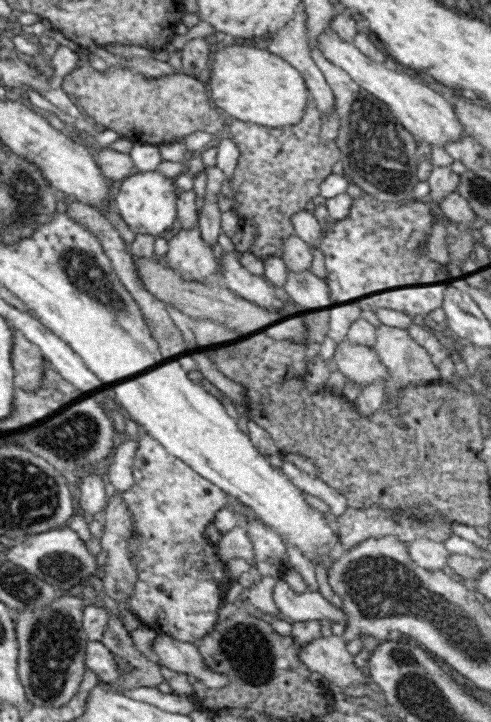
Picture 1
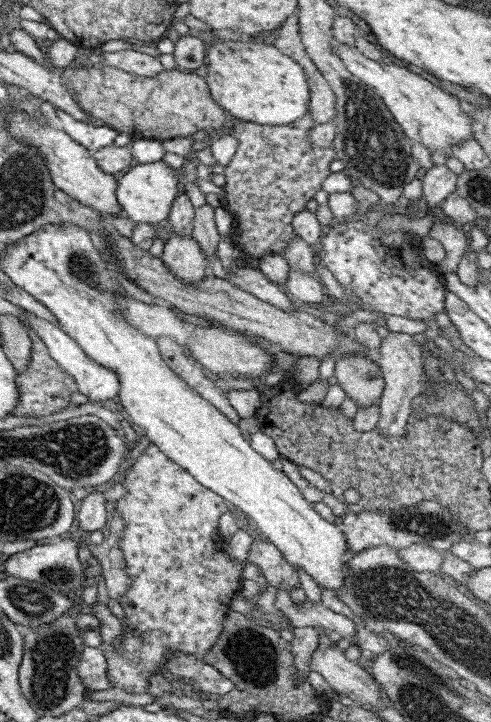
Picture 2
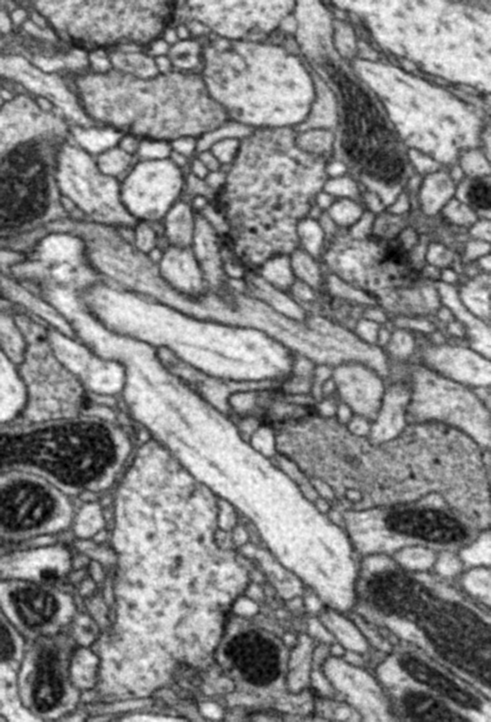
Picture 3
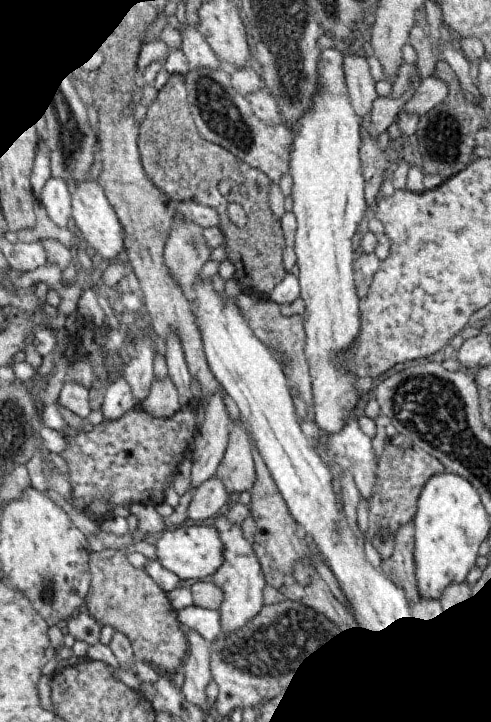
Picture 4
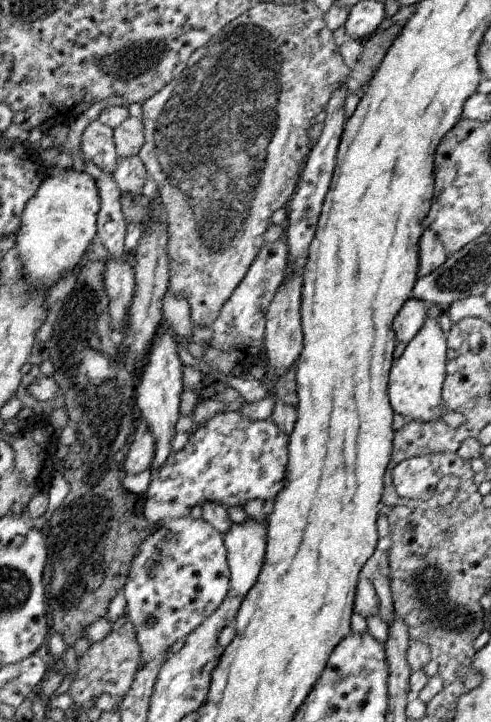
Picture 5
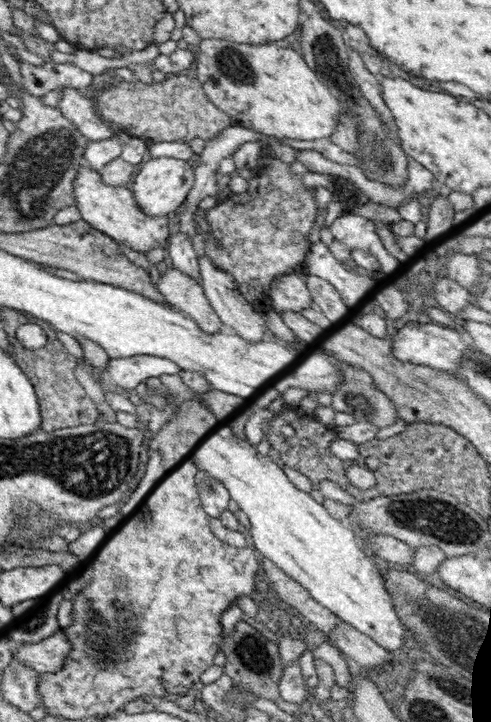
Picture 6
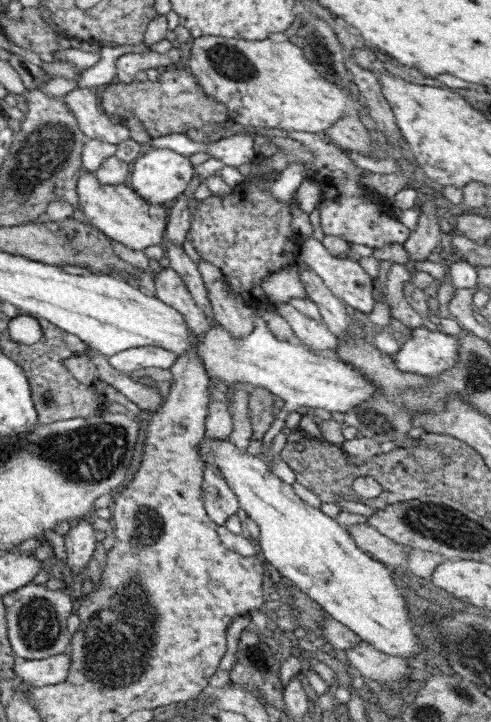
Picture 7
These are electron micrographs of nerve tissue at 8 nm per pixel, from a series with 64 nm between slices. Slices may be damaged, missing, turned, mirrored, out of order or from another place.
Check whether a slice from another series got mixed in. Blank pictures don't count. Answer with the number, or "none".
5

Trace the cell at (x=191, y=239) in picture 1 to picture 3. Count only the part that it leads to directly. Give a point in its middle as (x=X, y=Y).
(x=179, y=266)

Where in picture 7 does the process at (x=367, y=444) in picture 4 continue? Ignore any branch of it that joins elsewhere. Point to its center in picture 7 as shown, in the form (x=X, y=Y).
(x=128, y=362)

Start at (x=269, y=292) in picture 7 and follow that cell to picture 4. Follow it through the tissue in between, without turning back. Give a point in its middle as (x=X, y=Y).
(x=162, y=400)

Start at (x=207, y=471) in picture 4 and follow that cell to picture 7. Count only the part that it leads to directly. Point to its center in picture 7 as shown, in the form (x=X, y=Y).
(x=230, y=309)

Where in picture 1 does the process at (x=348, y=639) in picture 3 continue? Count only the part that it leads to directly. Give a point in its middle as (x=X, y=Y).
(x=299, y=607)

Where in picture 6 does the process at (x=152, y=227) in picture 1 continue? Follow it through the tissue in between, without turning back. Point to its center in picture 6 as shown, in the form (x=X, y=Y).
(x=162, y=185)

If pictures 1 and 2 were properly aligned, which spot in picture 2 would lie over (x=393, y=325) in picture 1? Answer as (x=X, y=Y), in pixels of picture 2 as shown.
(x=396, y=334)

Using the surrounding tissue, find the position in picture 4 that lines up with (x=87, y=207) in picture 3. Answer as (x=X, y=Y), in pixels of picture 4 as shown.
(x=255, y=582)

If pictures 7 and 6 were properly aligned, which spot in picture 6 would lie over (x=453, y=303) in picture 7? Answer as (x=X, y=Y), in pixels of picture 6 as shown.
(x=443, y=290)

